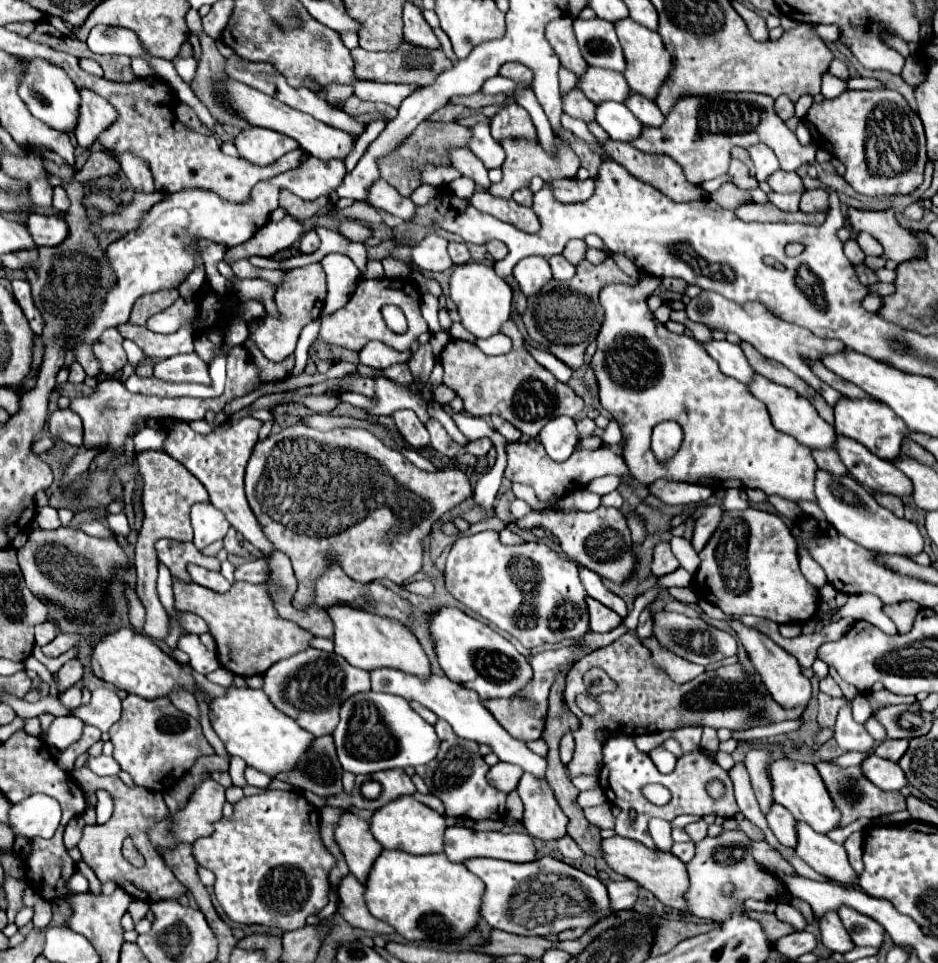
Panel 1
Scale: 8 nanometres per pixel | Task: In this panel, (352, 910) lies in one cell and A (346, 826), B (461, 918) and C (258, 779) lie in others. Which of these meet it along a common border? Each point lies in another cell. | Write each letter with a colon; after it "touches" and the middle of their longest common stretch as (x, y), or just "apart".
A: touches (357, 878)
B: touches (374, 915)
C: apart

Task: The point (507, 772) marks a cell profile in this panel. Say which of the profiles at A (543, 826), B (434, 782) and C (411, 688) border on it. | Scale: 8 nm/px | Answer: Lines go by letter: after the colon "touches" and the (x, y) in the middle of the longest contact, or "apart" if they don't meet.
A: touches (518, 781)
B: touches (493, 785)
C: touches (512, 763)

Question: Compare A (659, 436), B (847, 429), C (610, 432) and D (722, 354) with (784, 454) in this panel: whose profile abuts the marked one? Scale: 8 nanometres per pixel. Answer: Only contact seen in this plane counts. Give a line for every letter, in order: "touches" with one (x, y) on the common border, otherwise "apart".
A: touches (679, 446)
B: apart
C: touches (619, 427)
D: touches (719, 367)

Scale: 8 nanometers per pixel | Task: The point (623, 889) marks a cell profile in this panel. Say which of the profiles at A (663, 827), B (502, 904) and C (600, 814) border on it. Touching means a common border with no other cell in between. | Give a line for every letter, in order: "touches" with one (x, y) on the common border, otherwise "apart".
A: apart
B: touches (609, 898)
C: apart

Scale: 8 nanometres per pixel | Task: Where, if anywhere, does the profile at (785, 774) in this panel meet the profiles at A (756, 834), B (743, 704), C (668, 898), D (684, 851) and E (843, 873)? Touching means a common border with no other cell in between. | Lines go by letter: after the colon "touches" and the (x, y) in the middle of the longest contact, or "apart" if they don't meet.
A: apart
B: apart
C: apart
D: apart
E: touches (812, 827)

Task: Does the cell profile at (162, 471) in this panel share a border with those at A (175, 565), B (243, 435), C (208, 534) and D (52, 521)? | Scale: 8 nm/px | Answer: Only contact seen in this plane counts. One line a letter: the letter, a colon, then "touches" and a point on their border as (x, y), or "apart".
A: touches (170, 538)
B: touches (189, 472)
C: touches (190, 517)
D: apart

